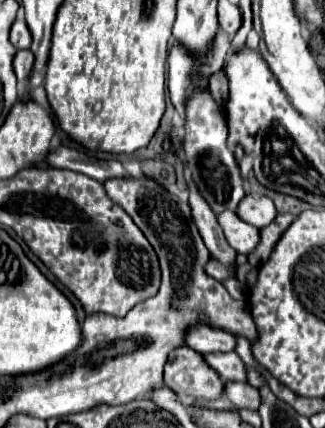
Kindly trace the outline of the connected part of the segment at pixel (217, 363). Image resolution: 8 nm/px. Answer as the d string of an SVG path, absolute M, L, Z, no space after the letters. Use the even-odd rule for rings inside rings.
M206 353L204 361L220 375L224 381L246 381L244 363L236 353Z

